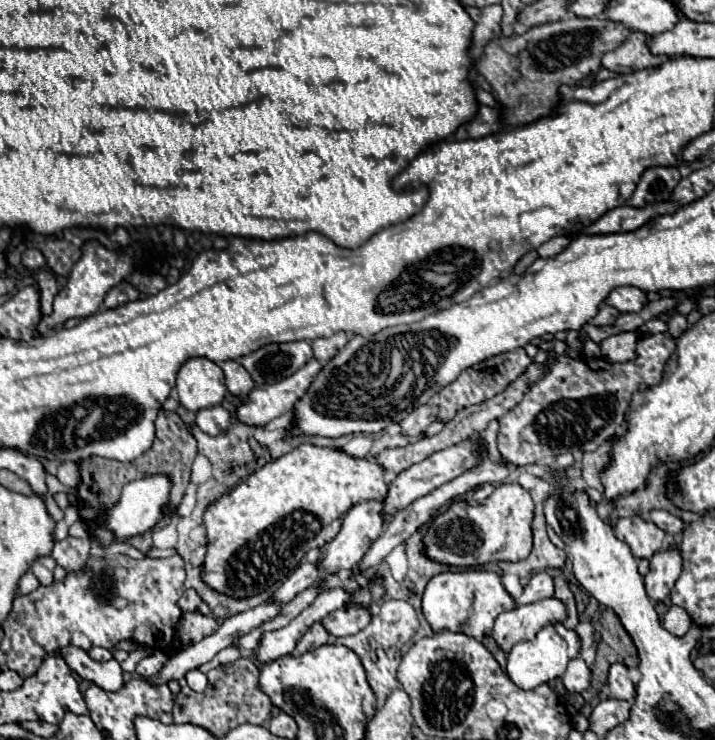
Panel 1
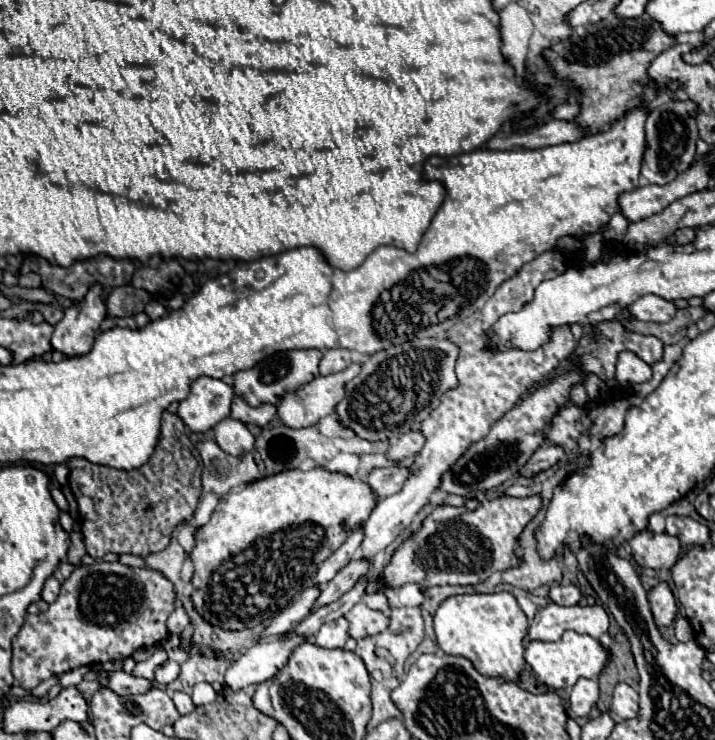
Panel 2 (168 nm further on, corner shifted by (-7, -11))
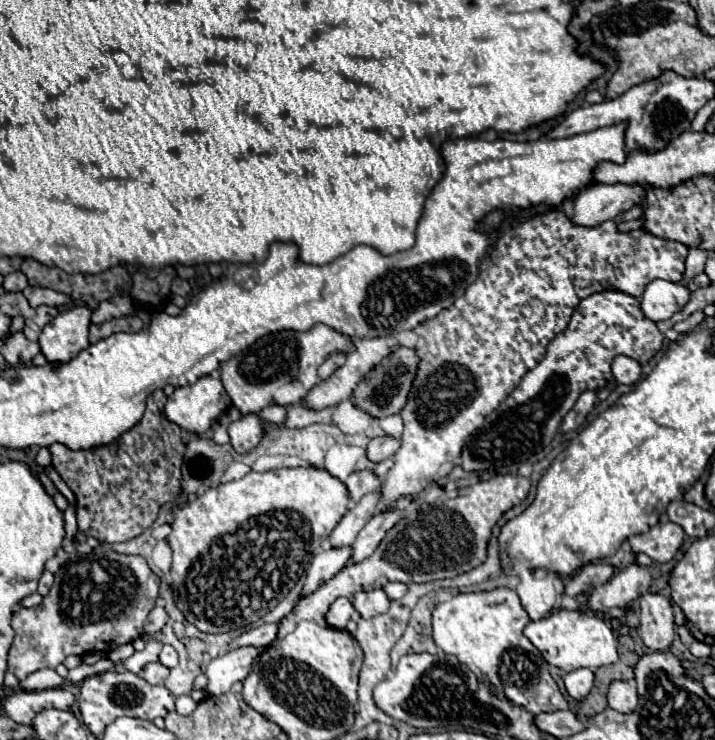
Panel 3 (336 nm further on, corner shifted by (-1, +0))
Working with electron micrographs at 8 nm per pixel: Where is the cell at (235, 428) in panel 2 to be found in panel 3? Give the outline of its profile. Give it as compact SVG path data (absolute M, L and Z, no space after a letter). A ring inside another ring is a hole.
M250 413L228 425L230 443L236 453L250 453L264 437L264 419L258 413Z

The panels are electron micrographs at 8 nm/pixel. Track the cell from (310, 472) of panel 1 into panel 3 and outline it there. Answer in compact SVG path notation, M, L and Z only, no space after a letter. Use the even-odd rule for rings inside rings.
M296 467L296 469L276 469L276 471L250 471L248 475L236 479L236 481L228 481L228 483L220 483L218 487L209 488L202 495L191 495L190 499L182 505L176 505L172 509L172 531L166 537L166 543L172 549L172 587L174 587L174 599L176 599L176 607L186 615L186 619L192 621L192 613L194 613L194 621L200 623L200 619L208 619L214 625L214 631L218 633L228 633L228 631L238 631L238 629L246 629L246 625L256 623L258 619L262 619L268 611L272 611L286 595L288 591L296 585L296 581L302 577L302 573L306 571L306 565L312 559L312 551L334 531L336 523L344 517L344 513L348 511L348 489L344 489L344 483L338 481L336 477L332 477L326 469L316 469L316 467Z

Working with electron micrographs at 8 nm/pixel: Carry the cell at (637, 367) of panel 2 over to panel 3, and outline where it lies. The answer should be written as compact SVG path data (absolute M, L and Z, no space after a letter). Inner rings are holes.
M616 357L612 363L612 373L618 385L634 385L642 377L642 367L638 361L632 361L630 357Z

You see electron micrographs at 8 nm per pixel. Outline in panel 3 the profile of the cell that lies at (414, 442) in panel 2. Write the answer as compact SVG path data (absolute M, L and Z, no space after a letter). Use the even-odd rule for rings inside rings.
M384 435L384 437L376 437L376 439L372 439L372 441L368 443L366 455L368 455L370 461L380 463L380 461L384 461L384 459L390 459L390 457L398 451L398 447L400 447L400 441Z

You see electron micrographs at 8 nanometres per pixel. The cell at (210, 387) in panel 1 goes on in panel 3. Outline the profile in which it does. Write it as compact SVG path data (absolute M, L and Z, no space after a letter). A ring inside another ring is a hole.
M210 375L200 377L194 385L186 385L186 387L176 387L174 393L168 397L166 405L164 405L164 415L168 421L176 423L180 429L190 431L190 433L198 433L204 435L210 431L212 423L228 411L228 407L232 405L224 385L220 379L214 379Z

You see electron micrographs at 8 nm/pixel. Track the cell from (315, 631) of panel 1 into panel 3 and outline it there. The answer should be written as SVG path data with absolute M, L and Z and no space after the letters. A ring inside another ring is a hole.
M338 597L332 605L330 605L330 611L326 615L326 621L330 627L336 627L336 629L344 629L346 623L352 619L354 615L354 605L348 597Z

